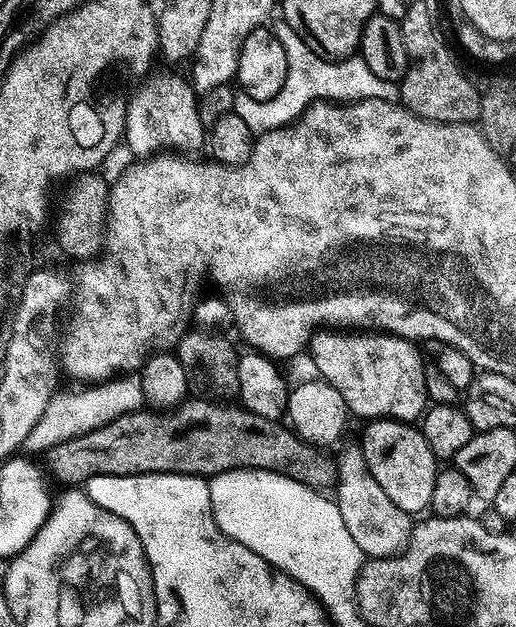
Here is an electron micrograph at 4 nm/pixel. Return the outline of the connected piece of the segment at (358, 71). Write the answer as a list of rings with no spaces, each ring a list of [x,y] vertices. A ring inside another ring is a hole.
[[[285,21],[273,24],[274,35],[284,45],[284,53],[288,53],[288,77],[284,81],[284,89],[276,93],[268,101],[256,101],[252,97],[241,93],[234,96],[234,111],[248,124],[248,129],[256,133],[271,131],[276,127],[286,127],[287,124],[298,119],[299,116],[319,101],[357,101],[360,99],[383,99],[389,103],[397,103],[400,99],[399,84],[384,81],[364,65],[360,57],[348,59],[325,59],[317,55],[308,45],[304,45],[302,38]]]

